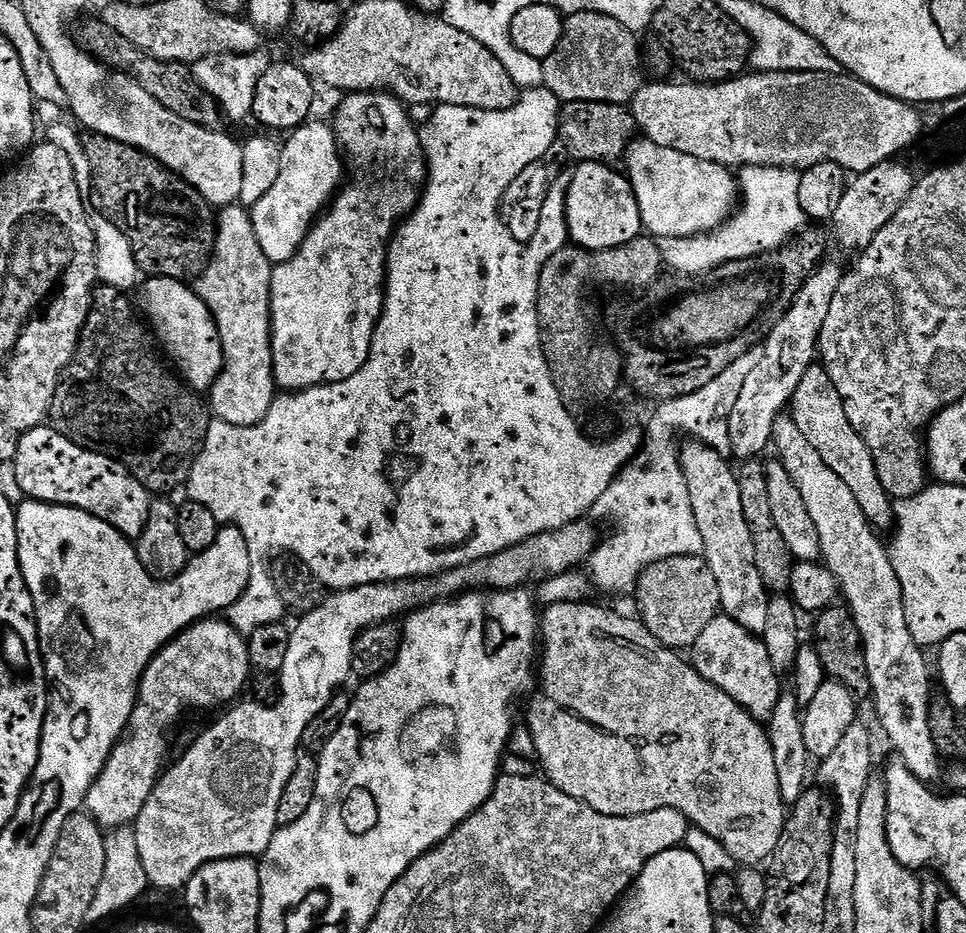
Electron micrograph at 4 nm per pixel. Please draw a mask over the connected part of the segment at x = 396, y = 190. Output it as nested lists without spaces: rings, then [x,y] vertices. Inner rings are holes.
[[[384,90],[354,92],[341,100],[344,101],[336,112],[334,123],[336,143],[347,159],[349,156],[352,160],[360,160],[364,173],[353,184],[345,183],[337,191],[323,215],[309,228],[296,256],[273,267],[270,282],[272,370],[280,390],[303,392],[305,388],[317,388],[320,384],[346,382],[346,378],[354,378],[354,374],[366,366],[374,330],[385,307],[384,285],[390,272],[388,245],[402,221],[411,216],[420,203],[428,178],[420,133],[417,125],[412,125],[404,101]]]

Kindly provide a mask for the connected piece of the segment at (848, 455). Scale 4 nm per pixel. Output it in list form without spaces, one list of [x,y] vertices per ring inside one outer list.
[[[813,366],[802,374],[802,382],[798,382],[798,390],[794,390],[790,405],[792,421],[802,430],[802,435],[818,450],[818,455],[846,482],[846,487],[858,498],[858,506],[868,516],[869,524],[877,529],[891,529],[894,524],[894,504],[882,490],[882,482],[878,482],[878,474],[874,470],[874,458],[862,442],[862,438],[850,426],[850,418],[846,418],[846,406],[838,394],[838,386],[830,378],[830,374],[822,366]]]

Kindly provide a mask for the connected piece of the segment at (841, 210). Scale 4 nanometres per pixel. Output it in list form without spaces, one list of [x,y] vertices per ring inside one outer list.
[[[889,162],[874,166],[869,172],[861,172],[849,183],[848,189],[842,194],[842,202],[838,202],[838,210],[834,210],[830,227],[836,231],[836,240],[851,254],[859,253],[861,250],[868,248],[870,242],[874,242],[874,238],[878,234],[878,230],[882,230],[882,226],[886,226],[886,222],[890,222],[890,218],[894,218],[894,214],[898,214],[898,210],[906,202],[906,198],[916,186],[917,177],[912,176],[912,172],[904,164],[896,164],[900,162]]]

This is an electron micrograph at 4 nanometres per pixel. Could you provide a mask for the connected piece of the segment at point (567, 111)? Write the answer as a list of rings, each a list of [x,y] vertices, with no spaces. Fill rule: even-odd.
[[[570,101],[560,109],[559,143],[573,156],[573,161],[585,164],[608,164],[611,156],[625,155],[637,135],[636,120],[622,104],[600,101]]]

